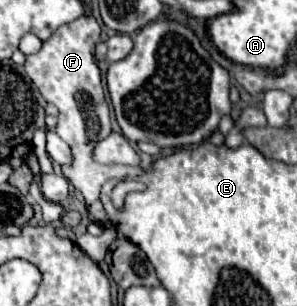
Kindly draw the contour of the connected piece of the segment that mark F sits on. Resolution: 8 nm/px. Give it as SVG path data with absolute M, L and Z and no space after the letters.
M77 18L71 24L61 26L51 38L47 38L39 52L29 54L25 62L25 72L39 88L43 98L59 108L59 124L55 132L71 146L71 166L61 166L63 176L83 194L87 208L99 200L101 186L111 178L137 178L145 170L143 168L127 168L127 166L103 166L93 160L95 144L111 134L111 118L109 106L101 86L101 74L93 56L95 44L99 42L99 24L95 18Z

